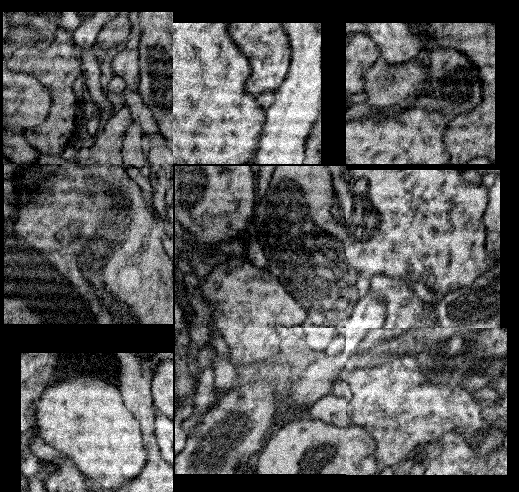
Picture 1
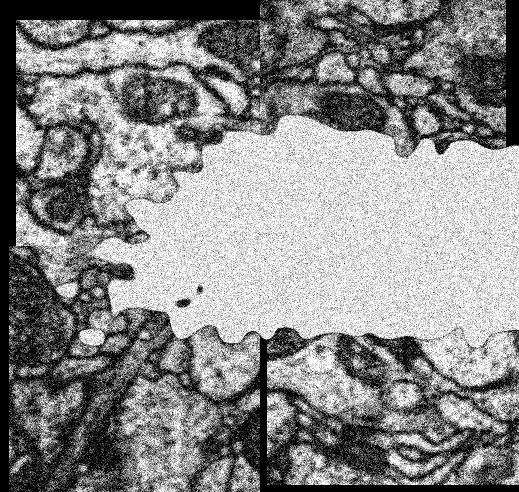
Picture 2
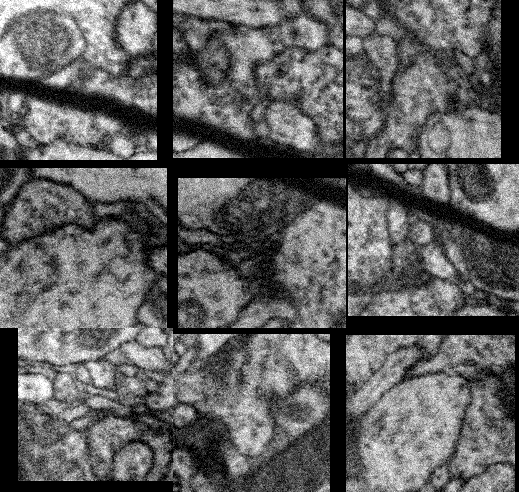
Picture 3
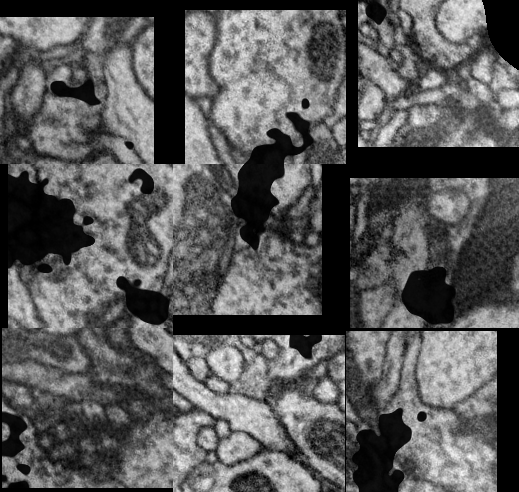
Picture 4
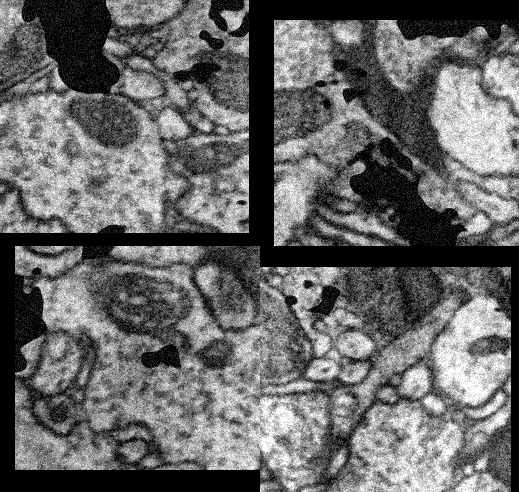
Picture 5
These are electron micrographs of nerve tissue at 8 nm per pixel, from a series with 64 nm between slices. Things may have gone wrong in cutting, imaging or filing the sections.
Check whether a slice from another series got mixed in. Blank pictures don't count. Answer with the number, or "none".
none

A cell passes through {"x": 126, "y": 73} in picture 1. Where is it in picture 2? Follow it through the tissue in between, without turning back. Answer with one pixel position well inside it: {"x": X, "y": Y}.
{"x": 332, "y": 69}

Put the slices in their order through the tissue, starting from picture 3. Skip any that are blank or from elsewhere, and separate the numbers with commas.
3, 4, 1, 2, 5

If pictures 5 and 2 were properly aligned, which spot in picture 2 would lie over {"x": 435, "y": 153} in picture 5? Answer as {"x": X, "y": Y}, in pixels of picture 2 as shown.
{"x": 428, "y": 372}

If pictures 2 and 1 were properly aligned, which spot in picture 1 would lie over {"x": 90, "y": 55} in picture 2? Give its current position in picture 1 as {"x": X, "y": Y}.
{"x": 297, "y": 91}

